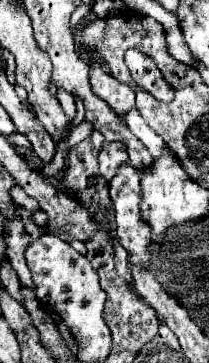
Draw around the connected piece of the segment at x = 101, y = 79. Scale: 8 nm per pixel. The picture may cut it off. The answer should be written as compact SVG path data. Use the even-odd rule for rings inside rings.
M89 55L87 61L89 61L91 89L103 101L107 101L115 109L115 113L127 113L127 109L135 105L135 91L129 85L121 85L119 81L115 81L115 77L107 75L101 59L97 59L95 55Z

